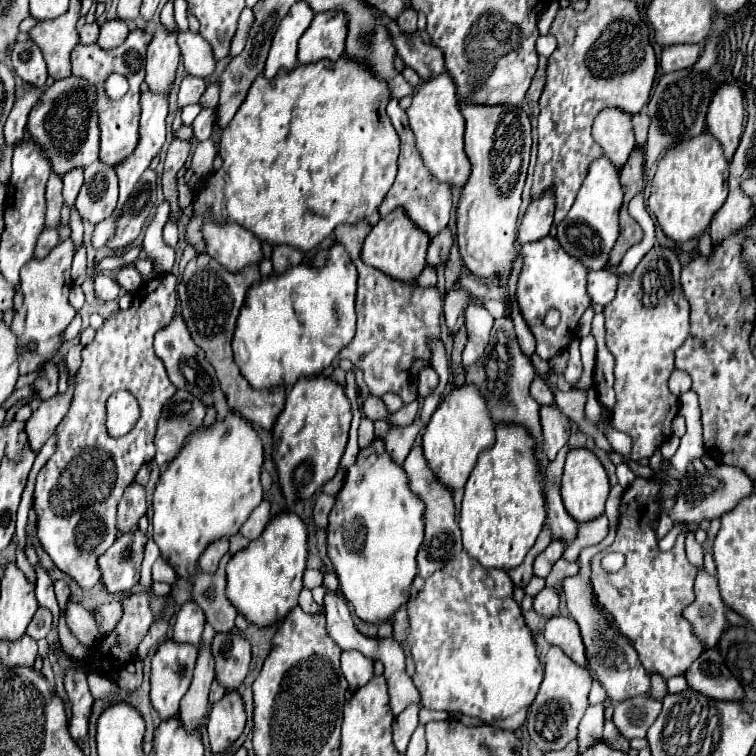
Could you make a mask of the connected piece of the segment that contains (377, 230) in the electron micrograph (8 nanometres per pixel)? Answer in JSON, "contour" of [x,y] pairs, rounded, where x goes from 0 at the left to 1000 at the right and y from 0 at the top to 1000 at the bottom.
{"contour":[[[524,275],[513,286],[503,288],[503,294],[492,302],[492,307],[484,312],[479,325],[479,344],[481,349],[500,354],[511,365],[529,370],[534,376],[550,376],[556,360],[563,352],[563,331],[569,323],[569,312],[563,307],[556,307],[550,296],[534,283],[534,278]]]}

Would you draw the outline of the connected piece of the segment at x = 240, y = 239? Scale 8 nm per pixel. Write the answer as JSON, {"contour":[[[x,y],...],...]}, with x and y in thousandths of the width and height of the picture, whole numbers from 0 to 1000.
{"contour":[[[270,296],[270,315],[275,317],[272,336],[278,336],[302,360],[317,360],[328,349],[344,349],[349,341],[347,320],[315,296]]]}

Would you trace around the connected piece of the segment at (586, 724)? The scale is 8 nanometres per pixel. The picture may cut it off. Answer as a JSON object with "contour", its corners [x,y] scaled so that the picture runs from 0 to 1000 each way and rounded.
{"contour":[[[799,931],[780,934],[765,960],[765,995],[772,995],[772,989],[780,989],[780,984],[788,984],[788,979],[796,976],[796,960],[799,960]]]}

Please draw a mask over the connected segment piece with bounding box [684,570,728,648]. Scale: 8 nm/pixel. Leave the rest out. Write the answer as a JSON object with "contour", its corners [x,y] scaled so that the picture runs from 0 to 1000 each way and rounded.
{"contour":[[[926,754],[921,759],[921,794],[910,807],[905,810],[907,820],[913,820],[921,831],[921,839],[926,839],[934,849],[934,857],[947,854],[952,839],[963,828],[960,820],[960,799],[950,780],[950,767],[939,762],[934,754]]]}

